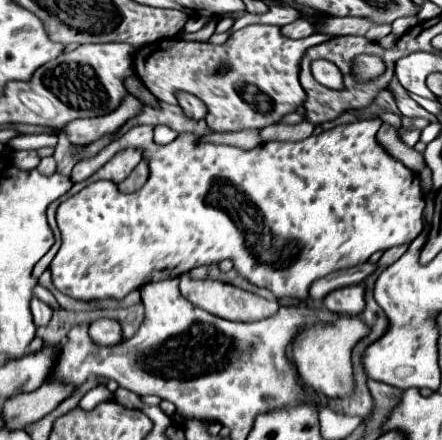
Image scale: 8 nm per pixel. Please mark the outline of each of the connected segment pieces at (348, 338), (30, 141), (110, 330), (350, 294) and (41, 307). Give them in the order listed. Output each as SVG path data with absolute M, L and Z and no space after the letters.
M340 316L334 324L316 324L308 332L300 334L294 344L292 358L296 360L296 368L302 380L312 386L316 392L328 398L342 398L352 392L352 348L354 344L366 336L368 328L358 318Z
M18 134L12 140L8 140L8 148L12 150L36 150L42 146L56 148L58 138L54 134Z
M96 320L90 324L90 338L102 346L118 344L122 340L120 324L116 320Z
M354 284L354 286L338 288L324 298L324 306L336 314L356 316L364 310L364 286Z
M32 298L30 310L32 310L32 316L34 316L34 324L36 326L46 326L52 320L52 310L44 302L40 302L38 298Z

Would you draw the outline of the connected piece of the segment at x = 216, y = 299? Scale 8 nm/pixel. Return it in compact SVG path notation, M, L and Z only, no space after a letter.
M188 274L180 276L180 292L184 294L186 300L196 304L198 308L202 308L210 314L216 314L224 320L236 320L236 322L250 322L250 320L254 322L254 320L260 320L260 318L268 318L280 308L278 302L268 302L268 300L264 300L264 298L252 294L252 292L240 290L236 286L216 282L216 280L192 280Z

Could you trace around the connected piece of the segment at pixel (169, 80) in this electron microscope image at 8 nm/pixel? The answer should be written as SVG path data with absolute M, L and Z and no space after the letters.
M250 24L232 32L230 40L222 46L176 38L154 42L136 50L134 70L148 90L166 104L174 104L180 90L198 96L208 108L206 122L214 132L266 128L304 102L304 88L298 82L300 58L310 46L328 38L326 34L312 34L292 40L282 36L278 26Z

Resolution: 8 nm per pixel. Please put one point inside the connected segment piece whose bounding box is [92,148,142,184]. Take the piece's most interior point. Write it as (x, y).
(122, 164)

